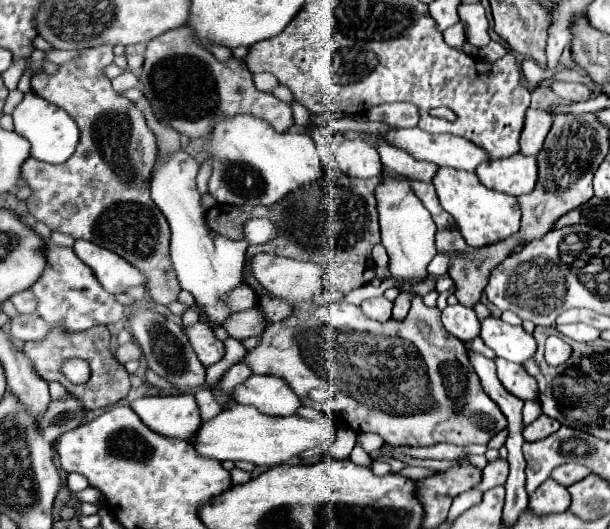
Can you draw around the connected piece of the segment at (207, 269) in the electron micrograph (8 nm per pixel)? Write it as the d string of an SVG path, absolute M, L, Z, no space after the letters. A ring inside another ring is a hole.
M178 150L166 164L162 164L152 176L152 200L166 216L172 242L170 242L170 258L180 280L182 290L188 290L206 318L216 324L224 324L230 316L228 306L224 304L224 294L234 286L242 284L242 268L244 268L244 252L246 244L228 240L224 236L216 236L216 232L206 228L204 222L204 208L200 206L200 192L196 188L196 174L198 174L198 160Z

